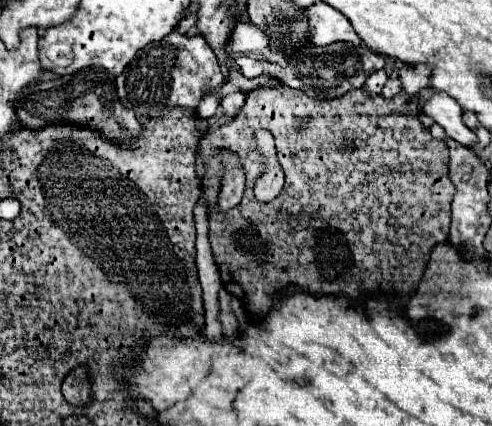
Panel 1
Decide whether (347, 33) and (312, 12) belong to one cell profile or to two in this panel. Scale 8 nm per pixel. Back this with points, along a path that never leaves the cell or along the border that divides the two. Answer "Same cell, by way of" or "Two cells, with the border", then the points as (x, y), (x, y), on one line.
Same cell, by way of (346, 35), (322, 12)

